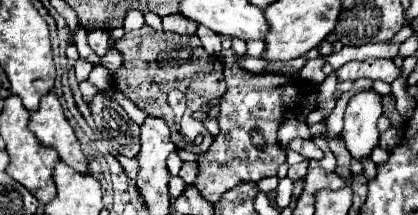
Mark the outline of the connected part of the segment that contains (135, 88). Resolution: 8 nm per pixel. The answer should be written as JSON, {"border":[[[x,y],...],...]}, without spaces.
{"border":[[[147,24],[141,26],[139,30],[125,32],[115,42],[115,48],[123,54],[123,66],[113,76],[113,86],[123,90],[137,104],[137,108],[141,108],[145,114],[163,116],[171,128],[171,140],[175,142],[177,148],[189,150],[189,152],[205,152],[213,138],[207,136],[201,146],[187,144],[183,140],[181,132],[177,130],[177,126],[173,126],[175,118],[173,118],[173,110],[167,102],[167,92],[171,88],[179,88],[187,98],[187,92],[191,90],[191,92],[197,92],[201,96],[201,100],[205,98],[205,102],[209,102],[213,98],[221,98],[225,94],[223,62],[217,62],[217,58],[209,56],[205,52],[205,48],[201,48],[201,40],[195,34],[193,36],[177,36],[177,34],[171,34],[165,30],[157,32]]]}

